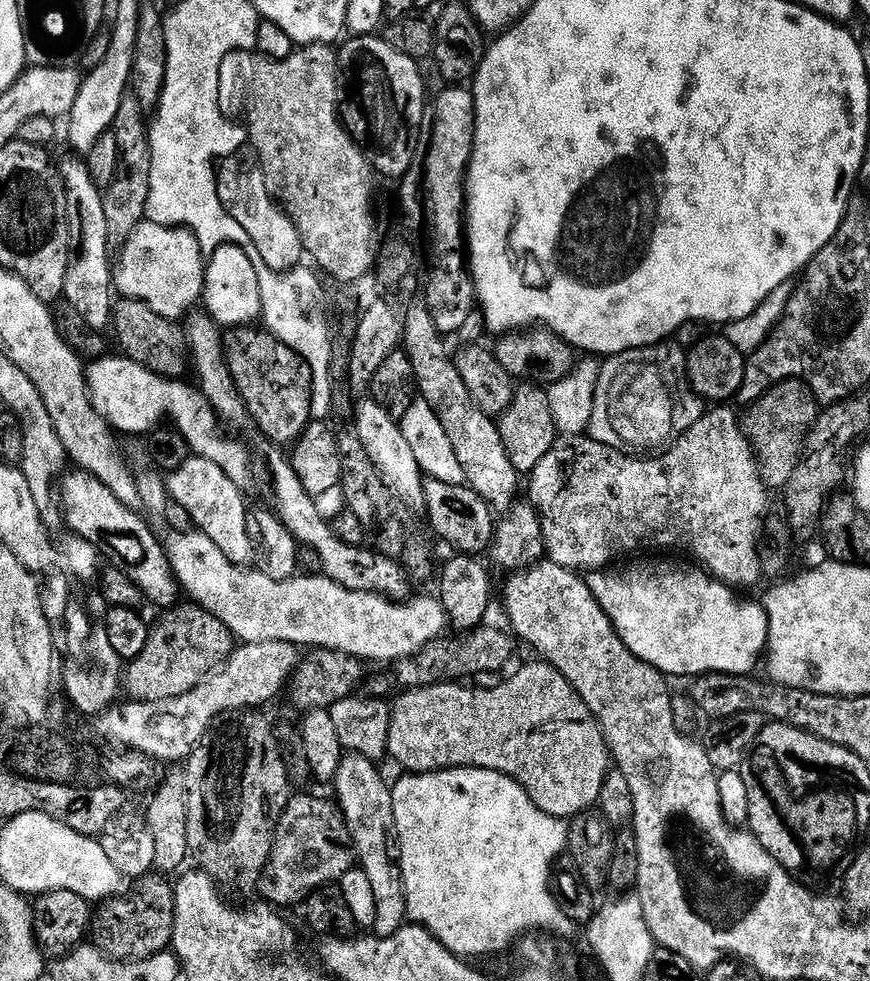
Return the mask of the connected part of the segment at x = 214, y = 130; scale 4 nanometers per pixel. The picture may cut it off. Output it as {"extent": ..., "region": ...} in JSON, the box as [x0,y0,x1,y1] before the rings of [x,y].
{"extent":[145,72,248,256],"region":[[[172,72],[170,74],[165,74],[164,84],[162,86],[162,93],[160,98],[156,103],[156,109],[158,112],[154,118],[154,122],[148,126],[148,140],[150,144],[150,162],[149,162],[149,192],[148,192],[148,202],[146,202],[146,210],[145,210],[145,220],[150,222],[154,222],[155,225],[166,225],[168,227],[185,227],[189,231],[192,231],[196,236],[196,241],[199,242],[200,250],[206,256],[211,256],[217,249],[227,244],[238,245],[239,242],[244,241],[247,236],[244,229],[236,223],[236,220],[226,212],[226,210],[222,206],[222,202],[220,202],[220,198],[218,198],[217,192],[217,169],[216,169],[216,161],[219,161],[224,158],[230,157],[240,146],[246,144],[248,142],[248,132],[245,127],[241,125],[238,126],[230,126],[229,122],[226,120],[222,111],[222,103],[221,98],[218,95],[218,91],[215,87],[209,86],[206,84],[203,88],[200,86],[192,86],[192,90],[188,90],[182,82],[172,82]]]}

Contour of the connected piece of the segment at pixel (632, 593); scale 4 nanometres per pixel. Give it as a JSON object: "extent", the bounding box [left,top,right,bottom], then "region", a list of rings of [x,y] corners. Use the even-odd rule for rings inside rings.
{"extent":[586,564,768,678],"region":[[[632,564],[629,568],[624,568],[621,572],[613,570],[592,570],[587,573],[586,579],[594,598],[602,606],[602,610],[610,618],[610,622],[616,628],[616,632],[622,638],[622,642],[629,647],[638,658],[644,663],[662,672],[664,676],[688,676],[695,678],[703,673],[728,673],[731,676],[747,676],[755,673],[756,663],[761,663],[768,647],[768,614],[763,603],[752,600],[743,600],[743,595],[737,594],[729,585],[723,584],[721,580],[708,575],[703,570],[696,572],[683,572],[680,568],[671,568],[668,564]]]}

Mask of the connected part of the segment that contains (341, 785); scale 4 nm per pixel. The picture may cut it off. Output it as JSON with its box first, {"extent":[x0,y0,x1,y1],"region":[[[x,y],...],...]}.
{"extent":[334,753,395,863],"region":[[[356,753],[345,755],[340,762],[334,787],[337,805],[344,816],[348,833],[351,834],[357,863],[364,860],[394,860],[392,833],[395,831],[393,794],[390,784],[378,772],[377,763]]]}

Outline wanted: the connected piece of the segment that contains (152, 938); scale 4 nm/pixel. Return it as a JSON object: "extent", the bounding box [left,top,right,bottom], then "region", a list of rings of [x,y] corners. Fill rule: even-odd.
{"extent":[93,874,174,962],"region":[[[148,874],[139,879],[127,898],[107,901],[94,928],[93,947],[116,962],[136,962],[148,959],[171,947],[173,938],[174,893],[161,875]]]}

